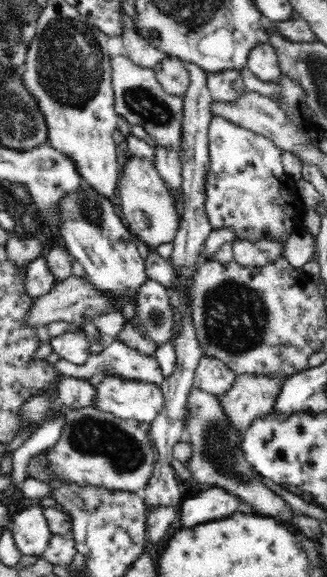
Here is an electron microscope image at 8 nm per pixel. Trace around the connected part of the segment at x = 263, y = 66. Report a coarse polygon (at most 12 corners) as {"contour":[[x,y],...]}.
{"contour":[[259,44],[247,68],[263,82],[278,84],[283,76],[270,44]]}

